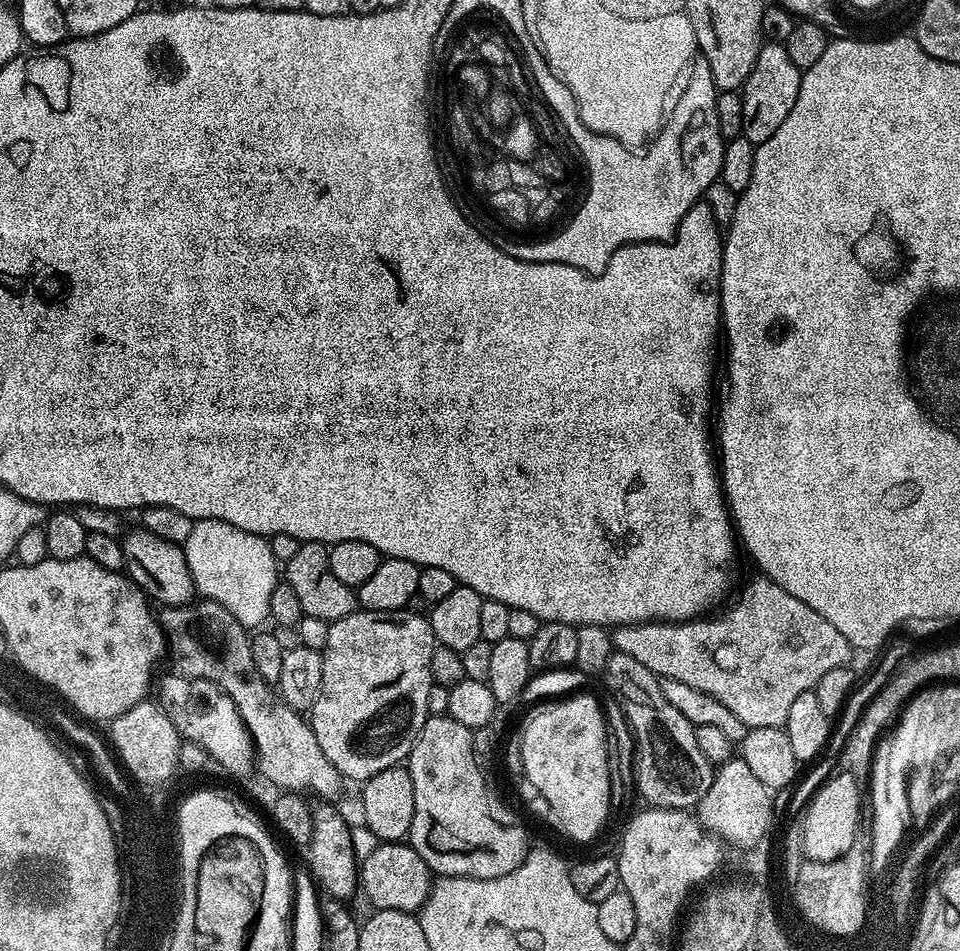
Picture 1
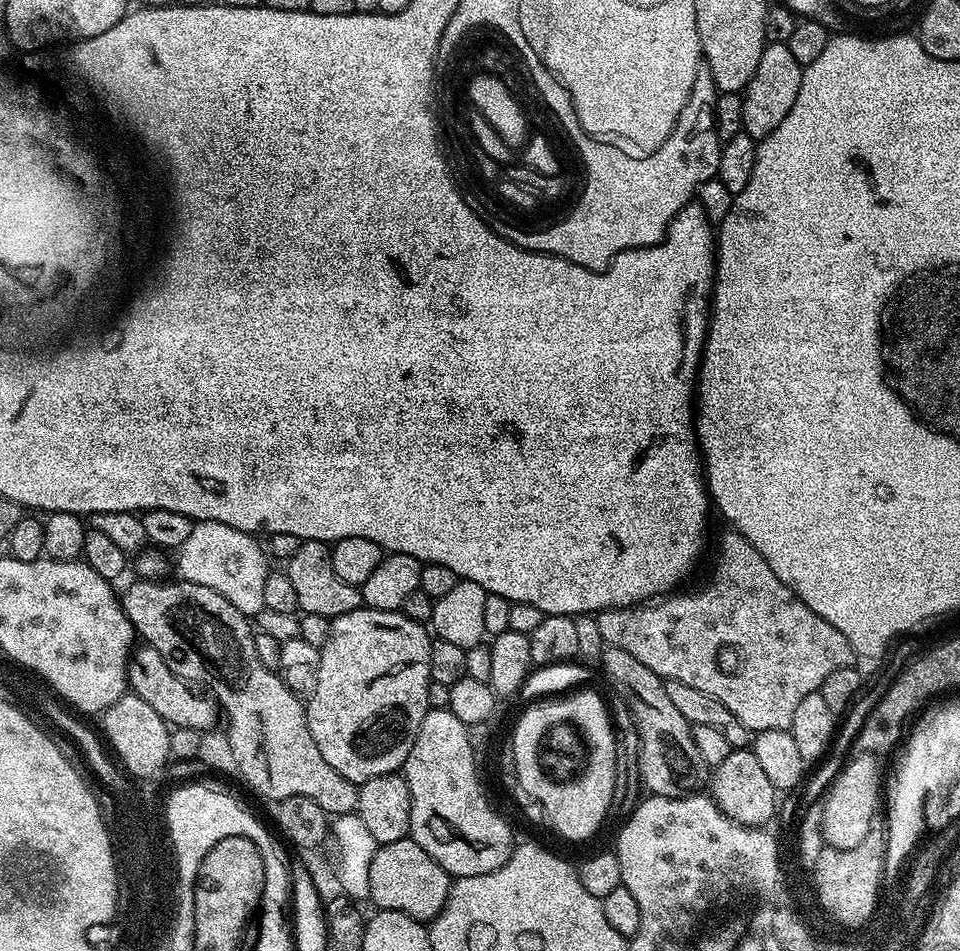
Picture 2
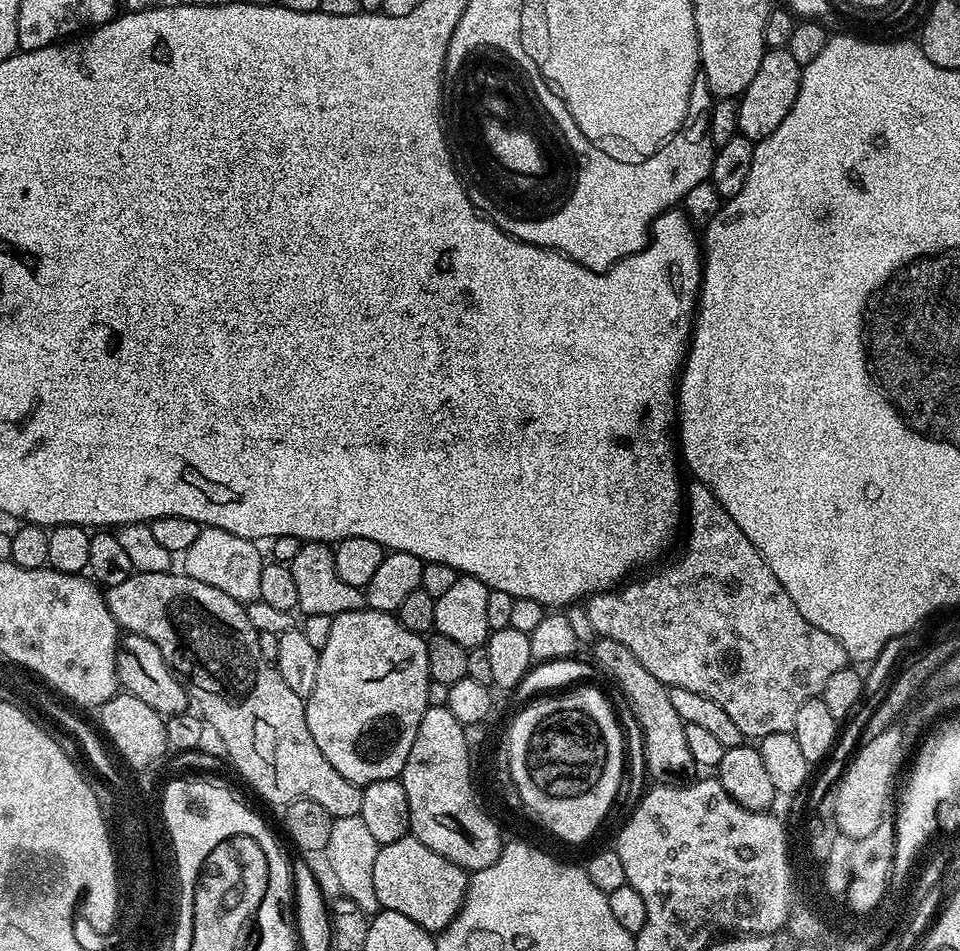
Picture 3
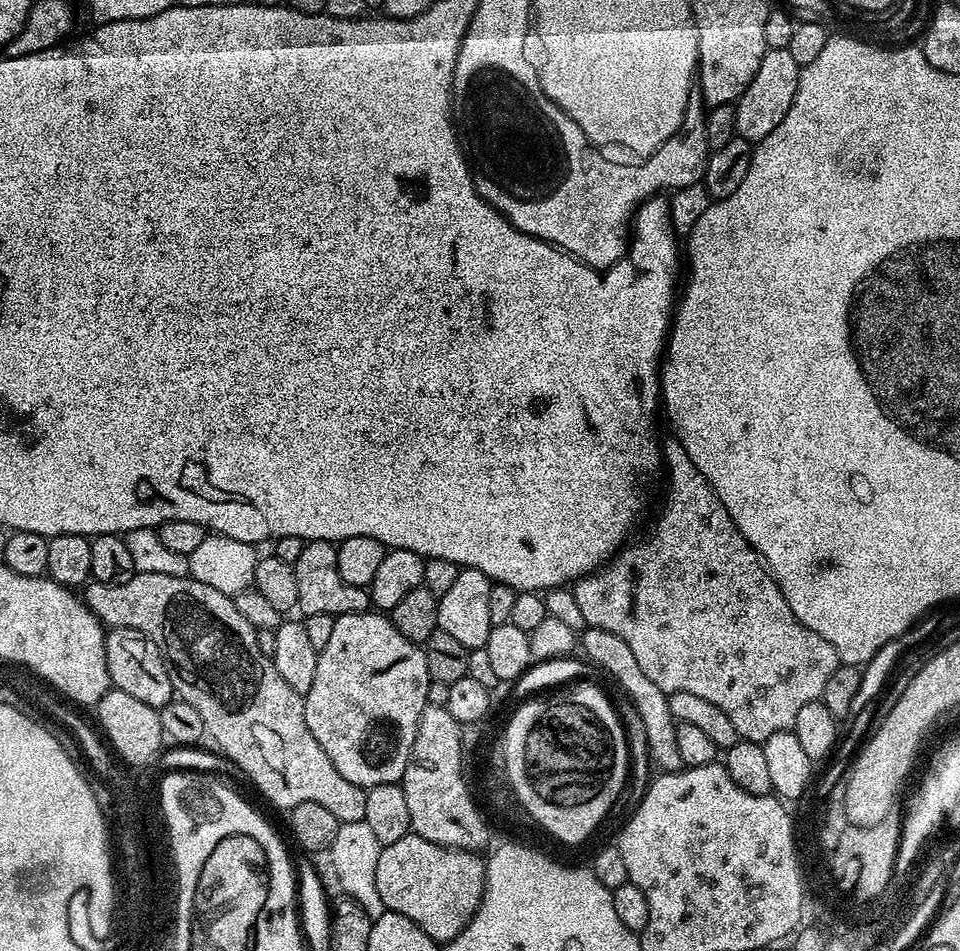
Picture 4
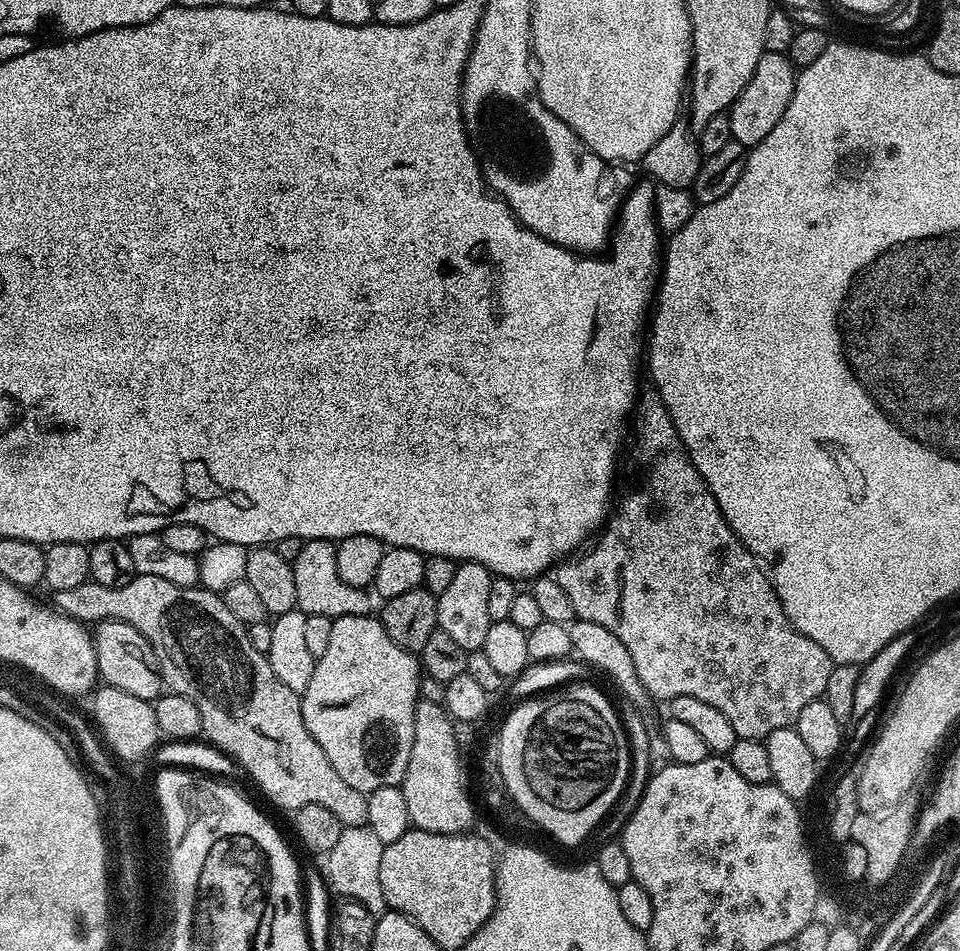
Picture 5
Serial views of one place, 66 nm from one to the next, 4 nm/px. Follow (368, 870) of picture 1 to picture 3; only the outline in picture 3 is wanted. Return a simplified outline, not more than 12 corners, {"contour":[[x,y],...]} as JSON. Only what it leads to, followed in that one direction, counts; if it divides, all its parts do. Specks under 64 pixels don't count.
{"contour":[[415,836],[379,845],[381,909],[439,934],[469,873]]}

